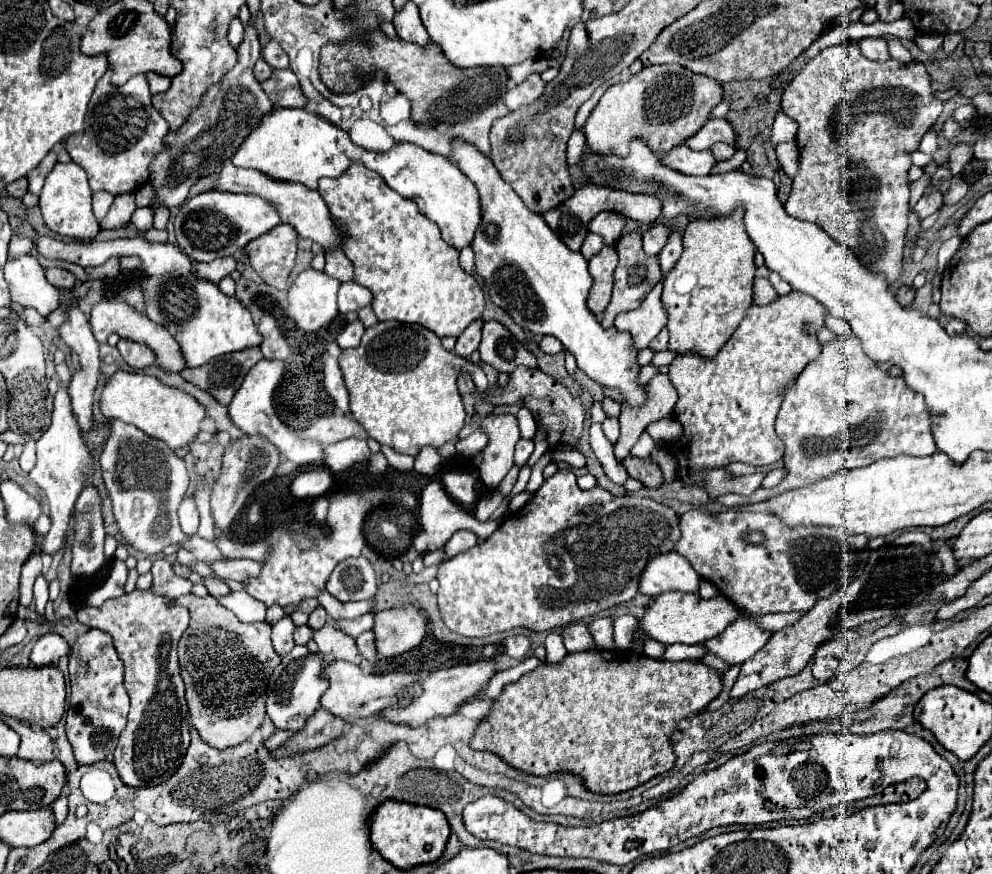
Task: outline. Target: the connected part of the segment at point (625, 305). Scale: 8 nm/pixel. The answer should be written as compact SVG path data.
M638 231L620 237L618 243L616 243L616 247L618 247L620 263L618 263L616 273L614 273L614 293L612 293L612 301L606 307L604 319L602 319L602 327L604 329L610 329L614 325L614 319L616 319L618 313L632 311L632 309L640 307L640 303L646 297L646 293L650 293L652 287L662 279L662 271L660 271L658 259L656 257L648 257L642 251L642 235Z

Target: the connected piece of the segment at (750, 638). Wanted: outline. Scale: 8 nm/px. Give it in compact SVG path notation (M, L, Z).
M744 617L740 621L734 621L722 635L708 639L704 643L704 649L706 653L718 655L730 665L740 665L742 661L750 659L760 649L760 645L768 641L770 635L772 633L758 629L750 617Z

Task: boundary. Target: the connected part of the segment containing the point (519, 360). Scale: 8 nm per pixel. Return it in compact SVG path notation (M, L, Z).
M486 321L482 327L480 359L502 373L512 373L518 367L538 367L536 357L498 321Z

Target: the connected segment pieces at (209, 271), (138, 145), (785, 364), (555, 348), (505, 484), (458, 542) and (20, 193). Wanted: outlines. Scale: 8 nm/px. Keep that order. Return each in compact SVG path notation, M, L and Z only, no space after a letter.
M222 257L210 263L196 263L196 271L202 279L208 279L212 283L218 283L222 277L230 275L236 269L238 261L234 257Z
M112 69L106 71L106 75L98 81L98 85L94 89L94 95L90 99L88 113L86 113L84 131L76 133L76 135L70 135L66 139L66 149L68 149L70 157L72 157L72 161L78 163L82 169L86 169L92 193L108 191L112 195L122 195L122 193L132 193L132 191L140 189L142 185L146 185L146 181L148 181L148 165L156 159L158 153L162 153L166 149L164 137L170 133L170 127L164 121L164 117L152 107L152 103L150 103L152 93L148 89L148 81L146 81L144 75L132 77L122 87L112 85L110 77L112 77Z
M790 291L788 295L778 295L772 305L752 305L734 335L726 341L726 345L718 351L716 357L706 359L698 353L676 355L676 359L670 363L668 375L678 391L674 415L682 423L688 443L682 443L680 449L674 449L674 445L670 449L680 461L680 477L686 479L688 475L688 485L698 487L698 473L706 467L724 467L732 461L742 461L750 465L770 465L782 459L784 443L774 431L774 419L778 415L786 389L792 387L802 369L820 355L820 343L816 335L824 327L824 315L826 309L816 299L798 291Z
M546 335L546 337L540 341L540 349L542 349L544 353L558 353L558 351L562 351L564 347L562 347L562 343L560 343L556 337Z
M513 466L498 486L497 491L504 495L504 499L507 498L507 495L510 493L512 487L516 483L519 474L519 469L519 467Z
M456 531L456 533L446 541L446 545L444 545L444 551L446 551L444 559L450 559L450 557L458 555L460 551L474 547L474 543L476 543L476 535L474 535L472 531Z
M20 177L20 179L16 179L14 183L10 183L10 185L6 187L6 191L8 191L10 197L22 199L22 197L28 193L28 177Z

